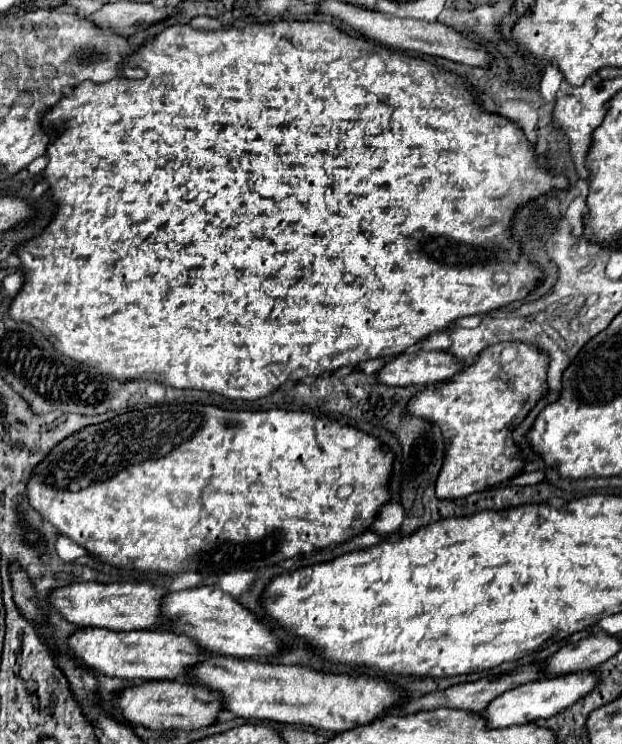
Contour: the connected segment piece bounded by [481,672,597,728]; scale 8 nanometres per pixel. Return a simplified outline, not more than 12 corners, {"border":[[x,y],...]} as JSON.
{"border":[[567,674],[517,686],[491,700],[489,728],[563,712],[597,680]]}

